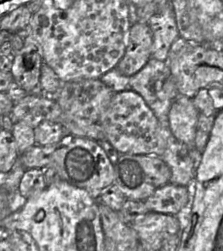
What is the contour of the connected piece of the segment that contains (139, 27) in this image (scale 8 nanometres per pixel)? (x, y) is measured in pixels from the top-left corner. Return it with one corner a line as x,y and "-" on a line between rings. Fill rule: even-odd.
136,22
131,25
124,56
117,69
125,76
140,71
151,58
152,31
148,23

